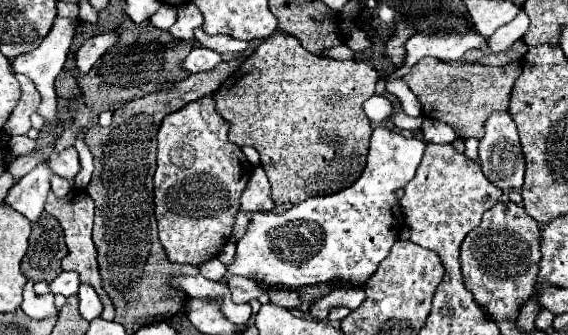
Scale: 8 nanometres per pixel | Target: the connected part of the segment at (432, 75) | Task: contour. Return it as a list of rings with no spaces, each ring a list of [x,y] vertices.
[[[437,58],[419,60],[403,80],[411,88],[411,92],[421,102],[421,112],[425,118],[435,118],[447,122],[457,138],[477,138],[481,140],[485,134],[485,122],[493,112],[507,112],[509,94],[513,82],[521,74],[521,62],[509,62],[507,66],[481,66],[481,64],[463,64],[451,66]]]

